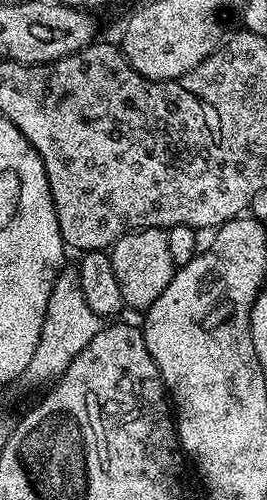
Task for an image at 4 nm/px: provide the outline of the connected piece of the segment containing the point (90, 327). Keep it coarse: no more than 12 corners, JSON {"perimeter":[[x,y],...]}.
{"perimeter":[[78,270],[48,295],[24,377],[53,382],[104,327],[84,303]]}

